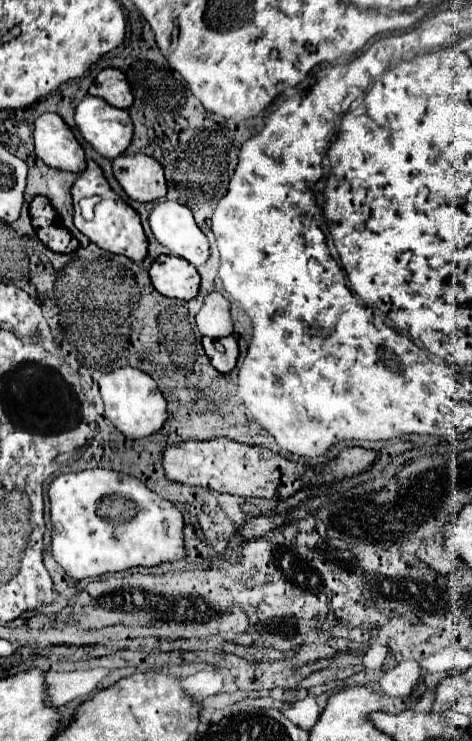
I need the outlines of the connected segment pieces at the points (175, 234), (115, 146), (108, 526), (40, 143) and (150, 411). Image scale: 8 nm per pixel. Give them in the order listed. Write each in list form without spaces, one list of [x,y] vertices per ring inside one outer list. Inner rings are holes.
[[[159,201],[151,215],[149,225],[155,239],[171,251],[171,255],[199,267],[209,259],[209,243],[197,227],[193,213],[177,201]]]
[[[85,95],[77,105],[75,123],[83,139],[105,159],[115,159],[125,153],[133,137],[129,113],[93,95]]]
[[[95,467],[55,477],[47,495],[53,527],[51,551],[57,563],[75,579],[125,571],[137,565],[153,567],[185,555],[181,511],[147,485],[139,485],[135,477]]]
[[[43,113],[35,119],[35,153],[53,169],[79,173],[85,169],[85,153],[71,129],[55,113]]]
[[[123,367],[123,369],[115,369],[111,373],[105,373],[99,381],[99,389],[101,389],[107,417],[125,437],[141,439],[163,427],[163,423],[167,419],[167,411],[165,411],[167,403],[161,395],[159,387],[155,385],[155,381],[149,375],[141,373],[139,369]]]

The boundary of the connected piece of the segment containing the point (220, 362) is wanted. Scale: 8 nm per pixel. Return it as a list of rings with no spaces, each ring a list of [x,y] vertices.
[[[233,335],[223,337],[223,339],[203,337],[203,349],[209,355],[211,365],[221,373],[229,373],[237,363],[239,347],[237,347],[237,339]]]

